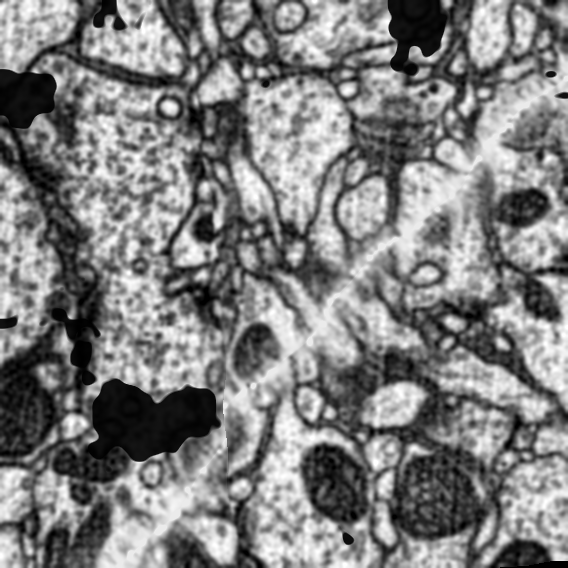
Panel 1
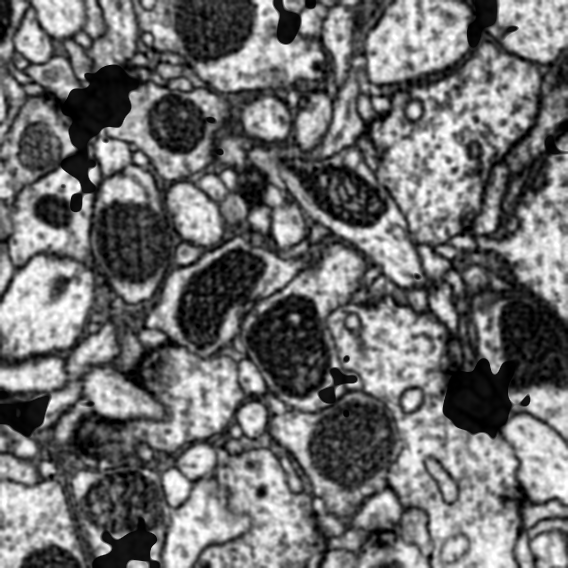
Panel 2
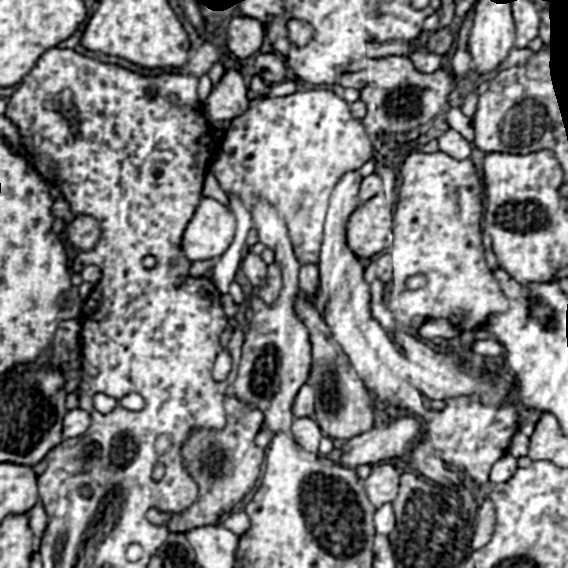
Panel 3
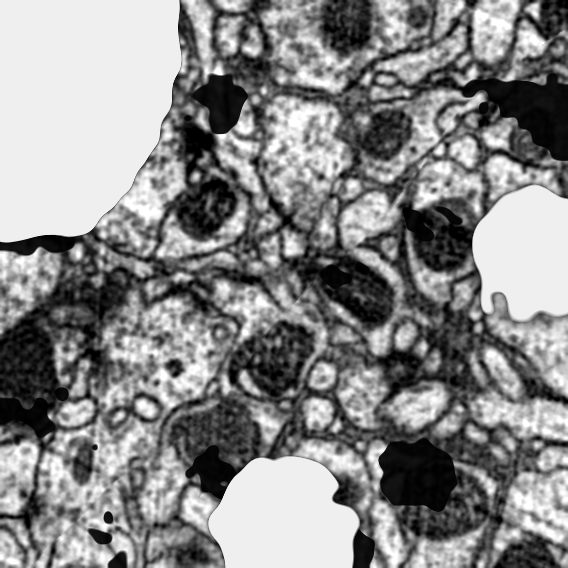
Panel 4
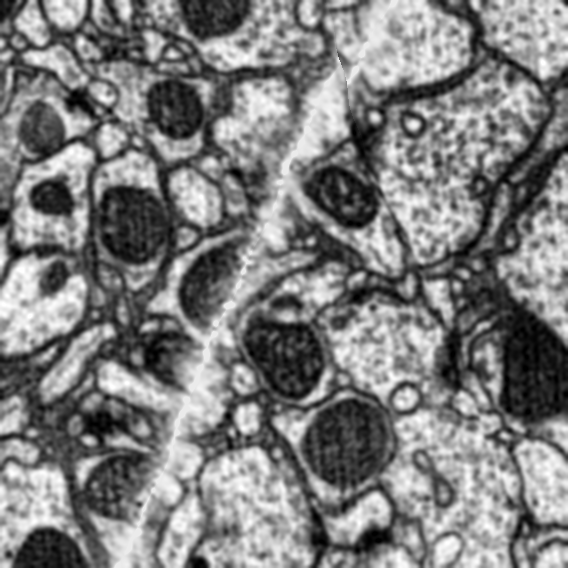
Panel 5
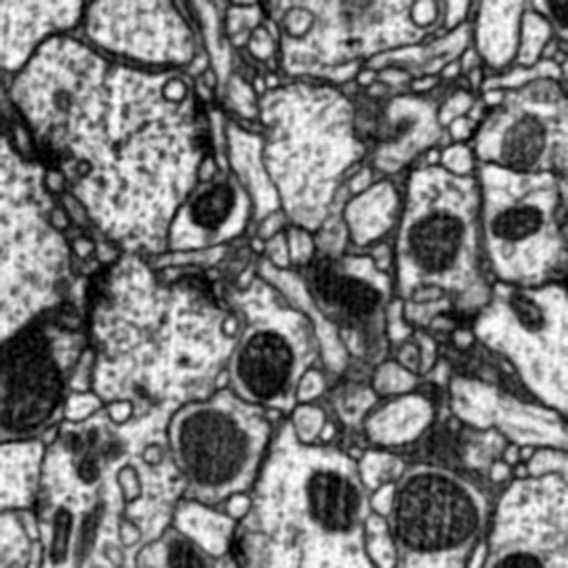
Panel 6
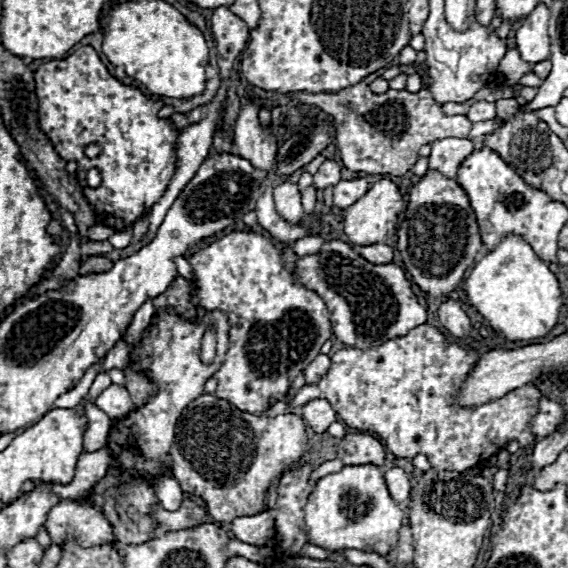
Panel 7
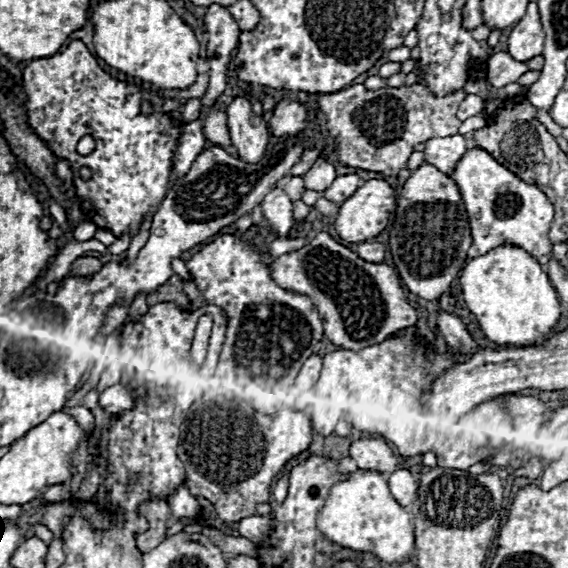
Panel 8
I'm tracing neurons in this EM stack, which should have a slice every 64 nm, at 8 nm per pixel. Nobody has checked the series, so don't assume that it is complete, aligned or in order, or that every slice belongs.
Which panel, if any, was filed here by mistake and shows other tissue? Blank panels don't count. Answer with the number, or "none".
none

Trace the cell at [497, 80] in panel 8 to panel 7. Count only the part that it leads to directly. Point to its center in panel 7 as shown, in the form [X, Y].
[513, 68]

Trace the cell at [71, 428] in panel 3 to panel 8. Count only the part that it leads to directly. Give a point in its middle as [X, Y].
[116, 400]

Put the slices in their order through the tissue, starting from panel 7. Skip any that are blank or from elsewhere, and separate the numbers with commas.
7, 8, 2, 5, 4, 6, 1, 3

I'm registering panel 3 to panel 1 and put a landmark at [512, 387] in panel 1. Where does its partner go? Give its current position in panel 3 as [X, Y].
[505, 392]

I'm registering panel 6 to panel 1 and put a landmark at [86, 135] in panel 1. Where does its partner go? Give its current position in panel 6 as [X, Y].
[90, 116]

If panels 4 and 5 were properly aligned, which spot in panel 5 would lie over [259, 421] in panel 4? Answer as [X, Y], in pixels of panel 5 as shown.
[309, 426]

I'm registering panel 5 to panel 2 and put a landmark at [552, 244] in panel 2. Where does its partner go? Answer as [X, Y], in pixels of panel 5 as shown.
[552, 261]

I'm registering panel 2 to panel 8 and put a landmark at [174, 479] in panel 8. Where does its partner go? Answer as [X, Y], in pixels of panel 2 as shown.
[401, 477]

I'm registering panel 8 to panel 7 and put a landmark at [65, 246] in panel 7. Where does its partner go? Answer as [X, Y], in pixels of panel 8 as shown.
[57, 244]

